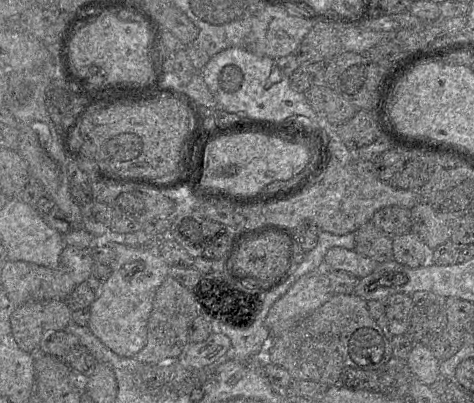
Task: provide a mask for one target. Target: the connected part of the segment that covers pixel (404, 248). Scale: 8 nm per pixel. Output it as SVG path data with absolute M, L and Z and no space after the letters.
M414 232L393 236L393 259L397 262L416 268L430 260L426 244Z

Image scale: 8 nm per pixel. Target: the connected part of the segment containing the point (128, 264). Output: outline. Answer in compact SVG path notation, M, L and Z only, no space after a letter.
M104 236L115 251L115 260L110 266L111 276L102 283L100 294L90 305L88 327L113 352L123 357L135 357L147 344L147 327L157 290L169 276L170 266L155 250L140 250L119 241L120 236Z

